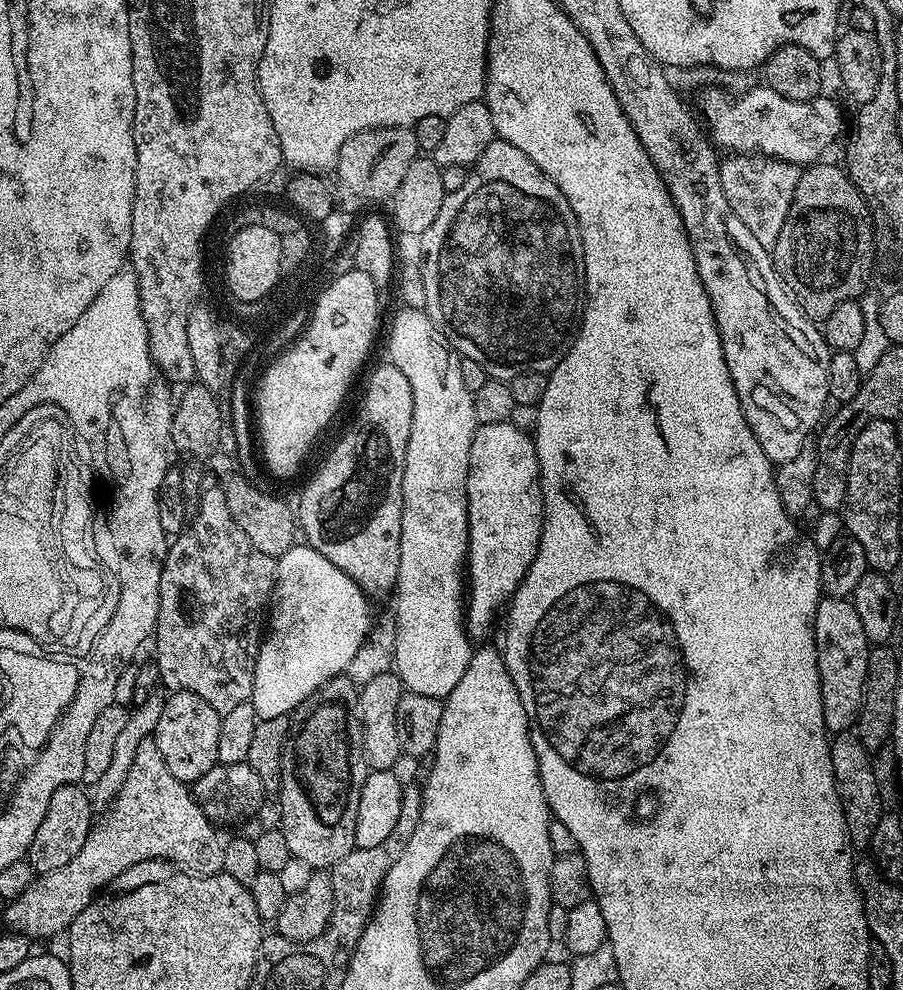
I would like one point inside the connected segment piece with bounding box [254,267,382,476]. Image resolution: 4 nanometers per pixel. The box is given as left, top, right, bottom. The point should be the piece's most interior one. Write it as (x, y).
(299, 394)

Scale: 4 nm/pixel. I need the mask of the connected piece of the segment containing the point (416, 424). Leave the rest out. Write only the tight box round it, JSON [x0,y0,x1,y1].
[387,307,477,701]

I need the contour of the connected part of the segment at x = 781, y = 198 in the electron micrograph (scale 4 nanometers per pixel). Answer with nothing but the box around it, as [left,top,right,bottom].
[719,153,801,249]

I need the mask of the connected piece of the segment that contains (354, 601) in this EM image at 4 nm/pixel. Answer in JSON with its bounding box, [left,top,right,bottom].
[251,544,372,720]

